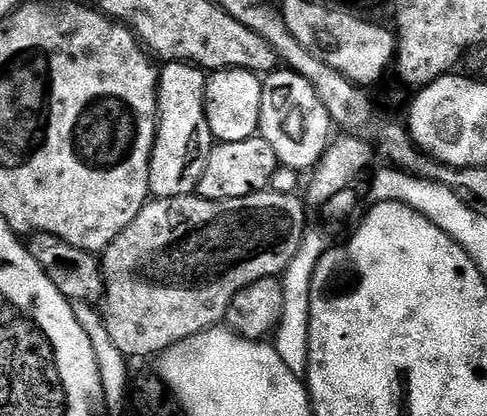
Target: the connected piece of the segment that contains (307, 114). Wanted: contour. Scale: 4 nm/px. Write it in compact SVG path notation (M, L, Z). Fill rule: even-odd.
M277 68L264 75L261 84L261 107L259 108L259 134L273 150L274 159L282 167L298 172L306 171L320 158L327 141L330 139L331 123L329 114L325 111L325 105L319 100L315 88L303 76L299 76L288 68Z

